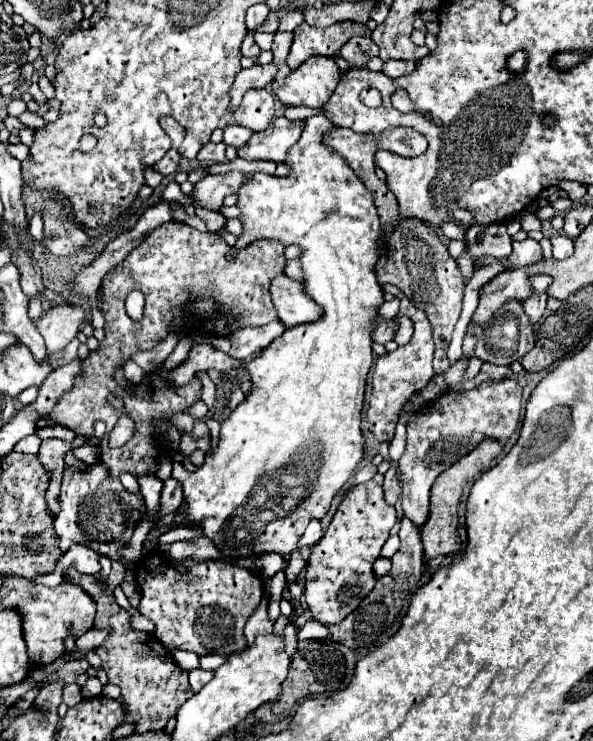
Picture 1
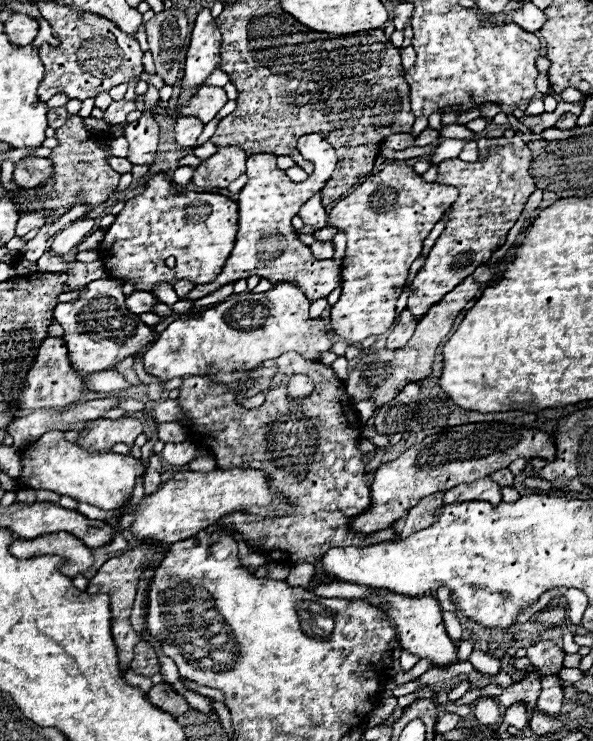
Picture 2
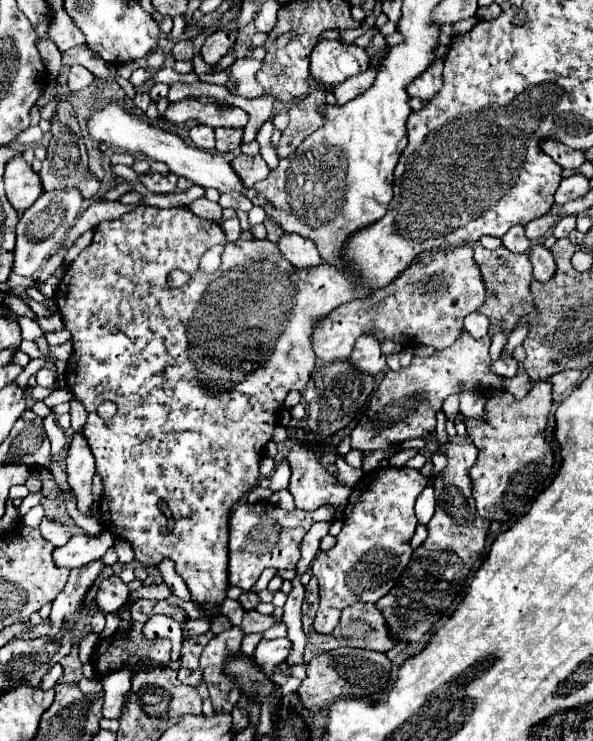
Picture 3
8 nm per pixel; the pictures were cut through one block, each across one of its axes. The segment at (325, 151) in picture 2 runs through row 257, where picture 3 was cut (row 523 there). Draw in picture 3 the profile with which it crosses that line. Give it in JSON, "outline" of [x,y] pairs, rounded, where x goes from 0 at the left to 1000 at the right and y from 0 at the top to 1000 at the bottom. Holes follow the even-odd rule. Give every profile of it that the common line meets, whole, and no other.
{"outline":[[[438,677],[428,683],[405,680],[388,694],[388,767],[384,767],[388,788],[422,796],[449,767],[492,769],[506,753],[506,731],[513,721],[523,715],[530,704],[563,699],[563,688],[567,683],[536,686],[530,691],[516,688],[479,691],[472,686],[452,686]]]}

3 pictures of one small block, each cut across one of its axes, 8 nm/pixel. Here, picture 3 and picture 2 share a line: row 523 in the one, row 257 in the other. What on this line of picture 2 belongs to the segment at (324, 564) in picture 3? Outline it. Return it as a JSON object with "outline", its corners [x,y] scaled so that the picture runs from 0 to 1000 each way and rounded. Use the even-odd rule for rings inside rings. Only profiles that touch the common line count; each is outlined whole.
{"outline":[[[664,219],[567,273],[553,302],[580,310],[587,321],[577,348],[577,399],[560,413],[556,426],[556,440],[570,453],[604,464],[621,453],[648,451],[664,437],[668,405],[678,397],[691,356],[712,343],[712,327],[769,267],[769,251],[715,246],[695,224]]]}

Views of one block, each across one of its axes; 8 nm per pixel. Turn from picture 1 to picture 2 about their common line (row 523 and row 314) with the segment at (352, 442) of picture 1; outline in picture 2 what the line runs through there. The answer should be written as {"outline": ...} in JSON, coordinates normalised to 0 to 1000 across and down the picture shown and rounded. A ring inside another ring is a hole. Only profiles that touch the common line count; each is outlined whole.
{"outline":[[[492,381],[462,383],[459,391],[442,397],[391,397],[388,405],[344,421],[304,426],[270,448],[239,483],[243,499],[266,513],[324,505],[351,507],[358,516],[408,529],[428,521],[422,502],[449,486],[469,483],[479,475],[503,475],[516,486],[536,489],[540,478],[556,475],[560,459],[553,456],[550,435],[543,429],[523,429],[519,416],[523,405]]]}

